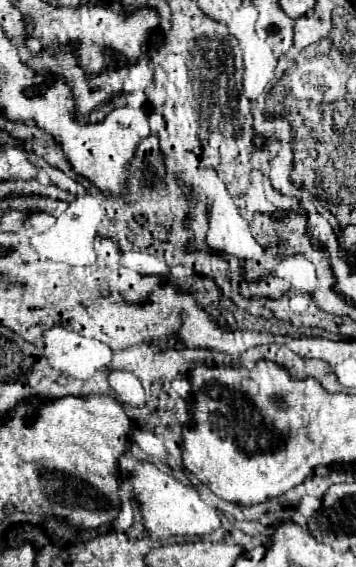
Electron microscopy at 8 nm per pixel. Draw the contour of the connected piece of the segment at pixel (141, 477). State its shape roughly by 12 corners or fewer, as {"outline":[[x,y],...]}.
{"outline":[[148,462],[128,482],[152,540],[204,536],[222,518]]}

